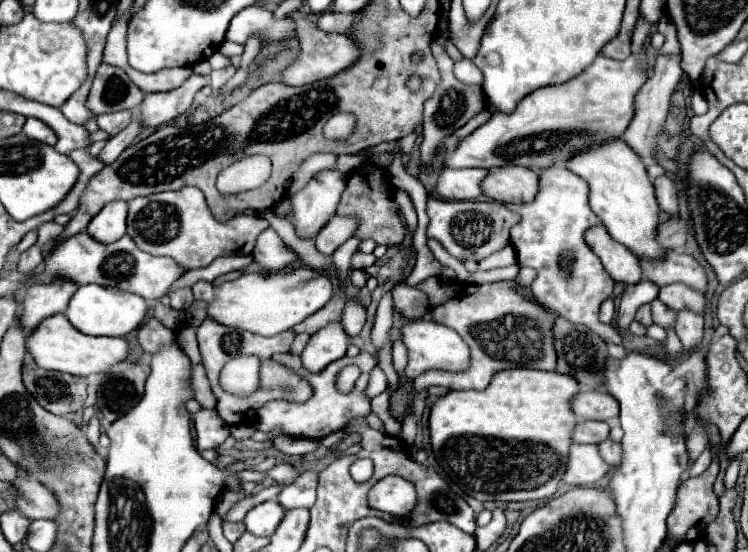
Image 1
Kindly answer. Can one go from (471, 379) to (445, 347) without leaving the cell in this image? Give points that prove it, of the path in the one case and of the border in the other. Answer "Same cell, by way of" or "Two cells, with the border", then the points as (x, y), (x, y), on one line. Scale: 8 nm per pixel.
Two cells, with the border (412, 381), (430, 370), (460, 373), (470, 369), (469, 346), (454, 329), (441, 325), (434, 320)

